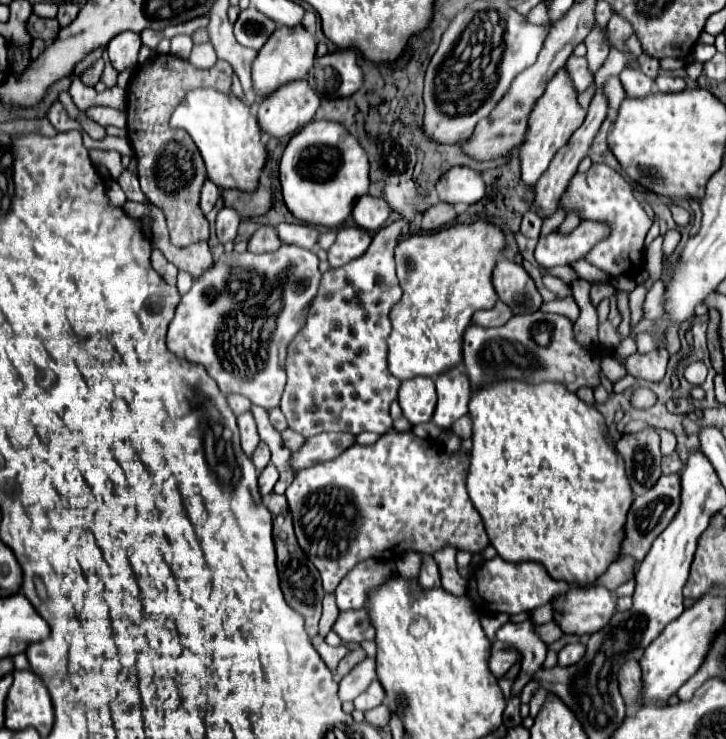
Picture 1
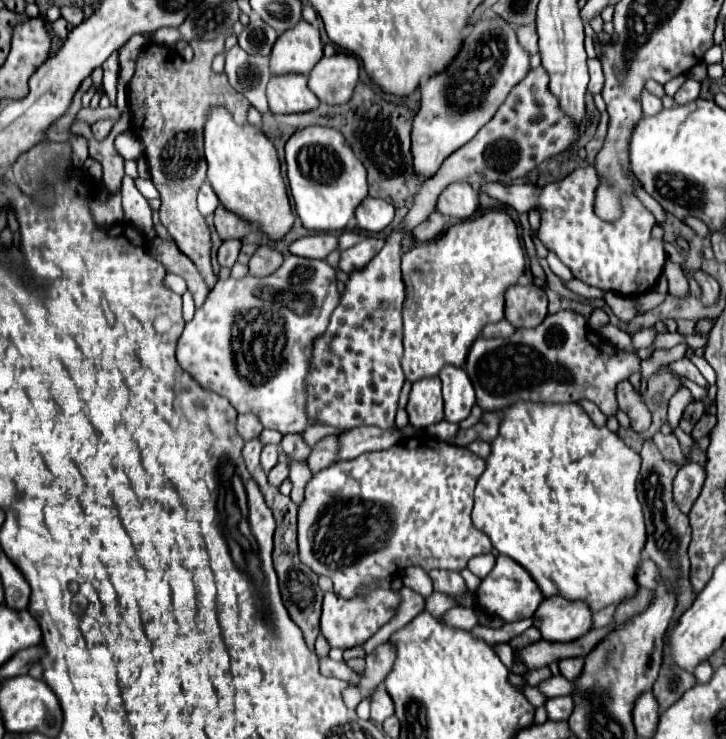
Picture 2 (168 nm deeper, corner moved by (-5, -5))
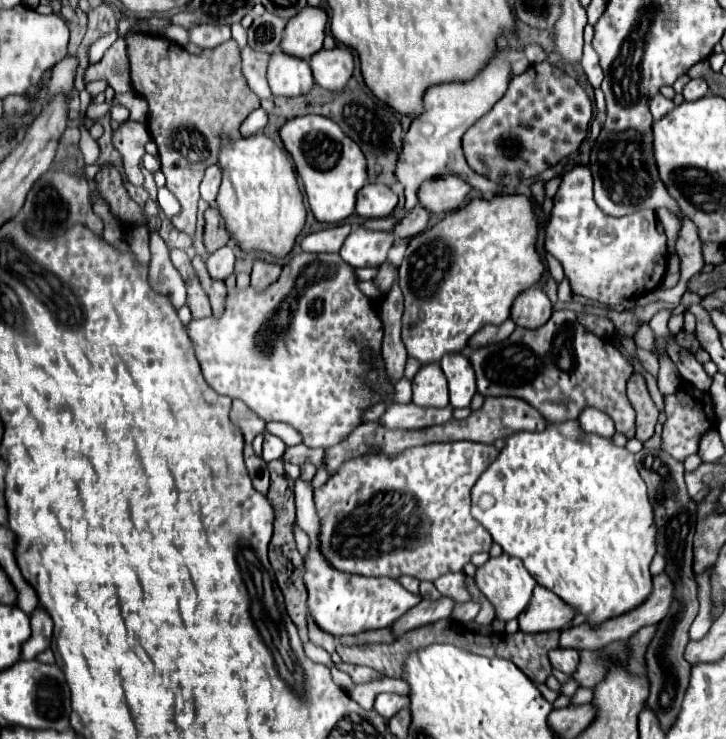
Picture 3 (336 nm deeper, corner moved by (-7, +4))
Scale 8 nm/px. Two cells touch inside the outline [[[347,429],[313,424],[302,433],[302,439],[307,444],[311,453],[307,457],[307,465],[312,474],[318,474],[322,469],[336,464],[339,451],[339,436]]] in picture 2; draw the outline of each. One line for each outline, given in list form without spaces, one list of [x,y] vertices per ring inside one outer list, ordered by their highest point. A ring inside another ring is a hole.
[[[313,424],[313,426],[307,428],[305,432],[302,433],[302,439],[304,440],[305,444],[307,444],[310,449],[312,449],[313,446],[319,440],[322,438],[325,438],[326,436],[332,435],[332,436],[340,436],[342,433],[344,434],[347,431],[347,429],[339,429],[338,427],[333,426],[326,426],[326,425],[320,425],[320,424]]]
[[[326,436],[312,447],[310,456],[307,457],[307,465],[312,474],[318,474],[322,469],[336,464],[339,451],[339,436]]]

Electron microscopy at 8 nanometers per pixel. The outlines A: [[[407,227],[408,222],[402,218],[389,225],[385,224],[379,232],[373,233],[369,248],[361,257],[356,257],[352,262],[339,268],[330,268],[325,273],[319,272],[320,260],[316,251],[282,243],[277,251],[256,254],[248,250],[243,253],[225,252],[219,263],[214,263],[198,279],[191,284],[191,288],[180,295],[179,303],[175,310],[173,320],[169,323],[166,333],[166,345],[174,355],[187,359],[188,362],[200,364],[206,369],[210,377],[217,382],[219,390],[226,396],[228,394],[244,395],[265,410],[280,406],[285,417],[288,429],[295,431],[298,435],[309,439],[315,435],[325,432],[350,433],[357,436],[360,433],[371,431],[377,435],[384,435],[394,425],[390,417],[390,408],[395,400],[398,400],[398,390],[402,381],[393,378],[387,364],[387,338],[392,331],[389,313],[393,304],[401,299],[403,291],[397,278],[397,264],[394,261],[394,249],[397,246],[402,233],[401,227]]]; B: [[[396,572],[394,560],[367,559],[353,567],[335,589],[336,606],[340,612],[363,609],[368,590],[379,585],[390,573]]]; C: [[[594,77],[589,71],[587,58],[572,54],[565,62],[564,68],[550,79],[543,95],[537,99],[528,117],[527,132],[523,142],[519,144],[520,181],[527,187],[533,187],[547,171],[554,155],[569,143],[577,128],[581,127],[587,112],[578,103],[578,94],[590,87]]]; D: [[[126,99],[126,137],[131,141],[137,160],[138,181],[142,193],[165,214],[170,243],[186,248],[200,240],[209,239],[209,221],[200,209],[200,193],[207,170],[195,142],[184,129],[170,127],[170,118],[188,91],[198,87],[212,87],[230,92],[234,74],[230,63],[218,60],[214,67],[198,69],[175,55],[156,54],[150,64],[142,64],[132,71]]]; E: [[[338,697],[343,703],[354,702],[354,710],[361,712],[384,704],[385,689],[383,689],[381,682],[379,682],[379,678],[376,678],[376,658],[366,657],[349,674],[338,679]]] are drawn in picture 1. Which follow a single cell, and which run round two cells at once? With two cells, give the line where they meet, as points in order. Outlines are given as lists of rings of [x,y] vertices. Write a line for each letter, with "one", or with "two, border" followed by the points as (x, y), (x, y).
A: two, border (321, 277), (316, 295), (308, 305), (305, 322), (285, 350), (285, 384), (280, 405)
B: one
C: two, border (564, 67), (569, 81), (578, 93)
D: one
E: two, border (376, 678), (364, 689), (354, 701)

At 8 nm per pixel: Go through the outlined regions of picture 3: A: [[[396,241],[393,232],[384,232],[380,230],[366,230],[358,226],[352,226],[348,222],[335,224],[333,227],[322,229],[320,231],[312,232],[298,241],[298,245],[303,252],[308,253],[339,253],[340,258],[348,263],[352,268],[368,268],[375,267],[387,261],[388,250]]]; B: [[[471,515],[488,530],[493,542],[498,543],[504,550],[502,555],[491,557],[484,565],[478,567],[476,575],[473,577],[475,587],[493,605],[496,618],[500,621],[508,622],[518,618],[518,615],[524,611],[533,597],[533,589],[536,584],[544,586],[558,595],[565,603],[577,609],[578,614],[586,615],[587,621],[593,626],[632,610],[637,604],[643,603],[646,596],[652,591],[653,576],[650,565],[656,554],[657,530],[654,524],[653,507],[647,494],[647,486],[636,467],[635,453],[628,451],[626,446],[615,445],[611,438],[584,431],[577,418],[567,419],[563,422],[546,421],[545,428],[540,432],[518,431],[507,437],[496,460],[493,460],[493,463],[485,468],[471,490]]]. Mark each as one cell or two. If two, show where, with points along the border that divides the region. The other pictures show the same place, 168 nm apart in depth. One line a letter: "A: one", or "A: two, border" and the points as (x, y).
A: two, border (354, 226), (344, 239), (339, 252)
B: two, border (504, 553), (516, 556), (537, 583)

